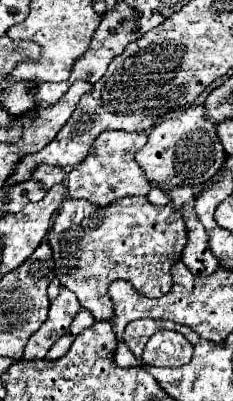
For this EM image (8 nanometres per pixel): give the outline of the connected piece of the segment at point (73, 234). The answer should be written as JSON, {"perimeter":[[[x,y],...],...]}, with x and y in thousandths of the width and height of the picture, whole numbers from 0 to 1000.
{"perimeter":[[[618,489],[515,494],[455,519],[421,519],[378,499],[292,494],[249,519],[249,539],[206,579],[206,603],[232,623],[232,653],[240,653],[232,678],[258,708],[309,723],[335,738],[352,768],[386,773],[412,803],[429,803],[429,798],[472,798],[489,788],[481,748],[464,738],[464,713],[506,693],[558,703],[592,733],[635,743],[687,743],[712,728],[730,728],[738,718],[730,673],[781,638],[790,608],[807,603],[807,579],[773,529],[755,529],[738,509],[661,514],[661,509],[635,509]]]}

